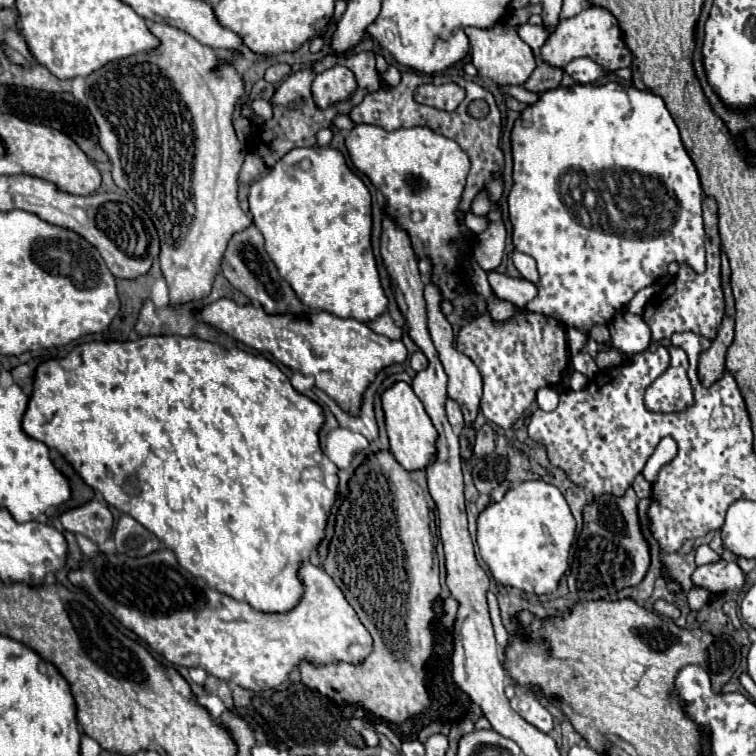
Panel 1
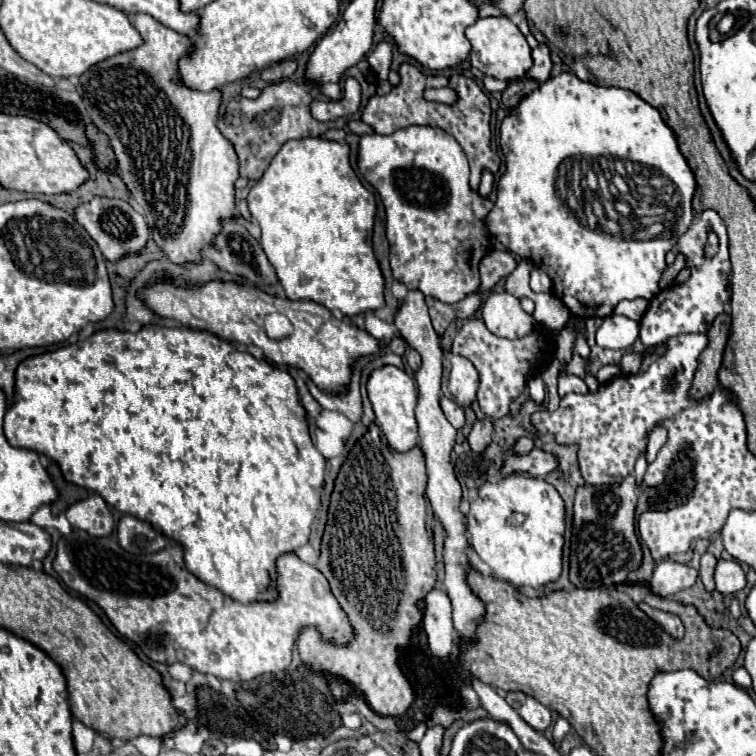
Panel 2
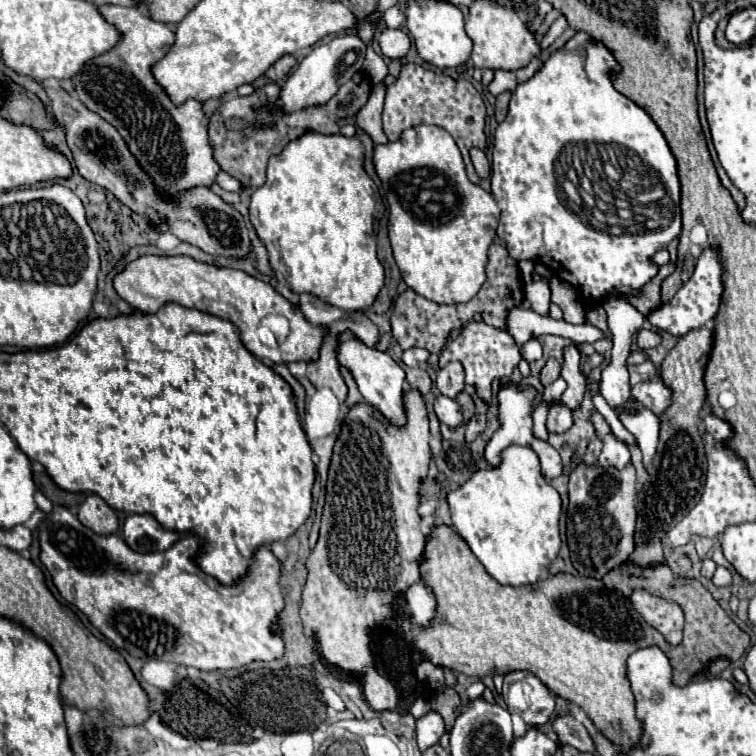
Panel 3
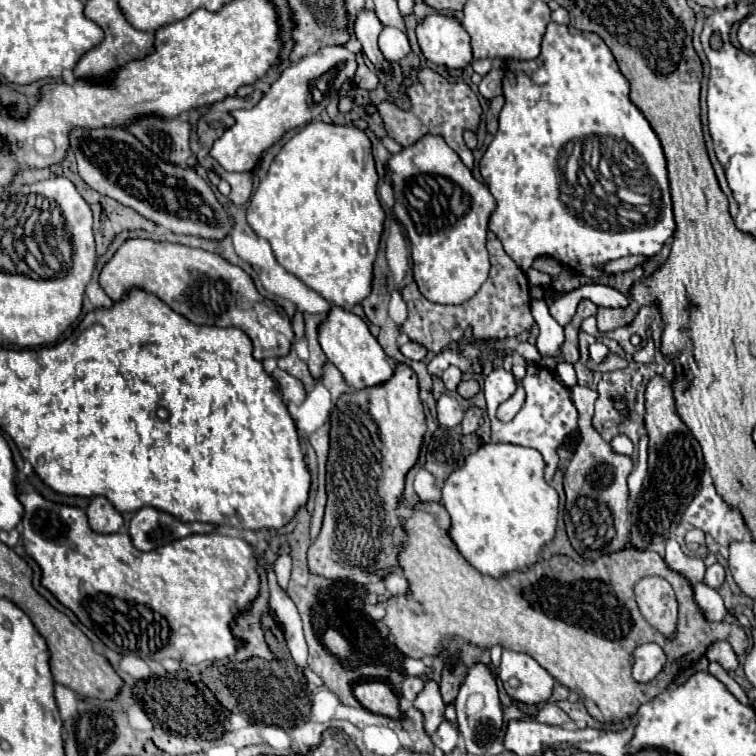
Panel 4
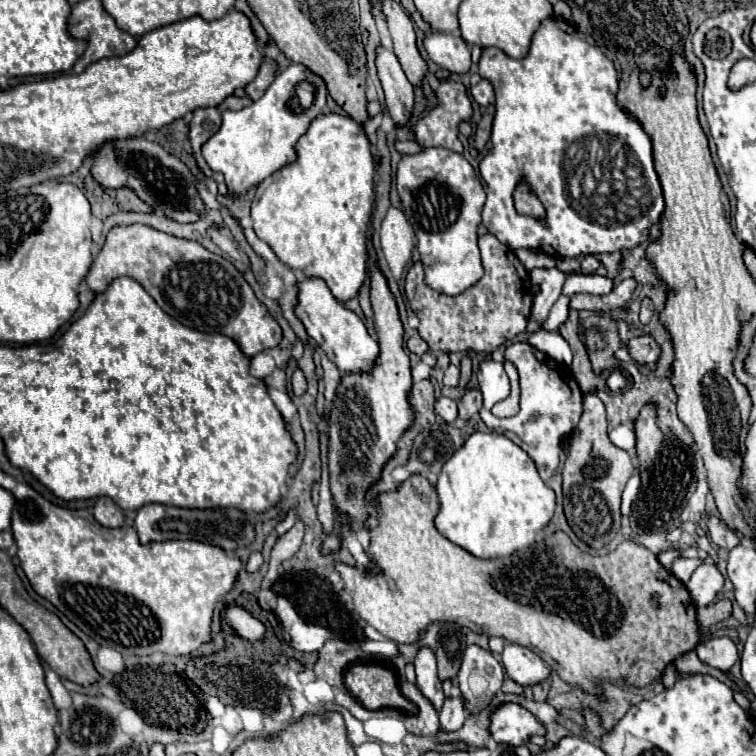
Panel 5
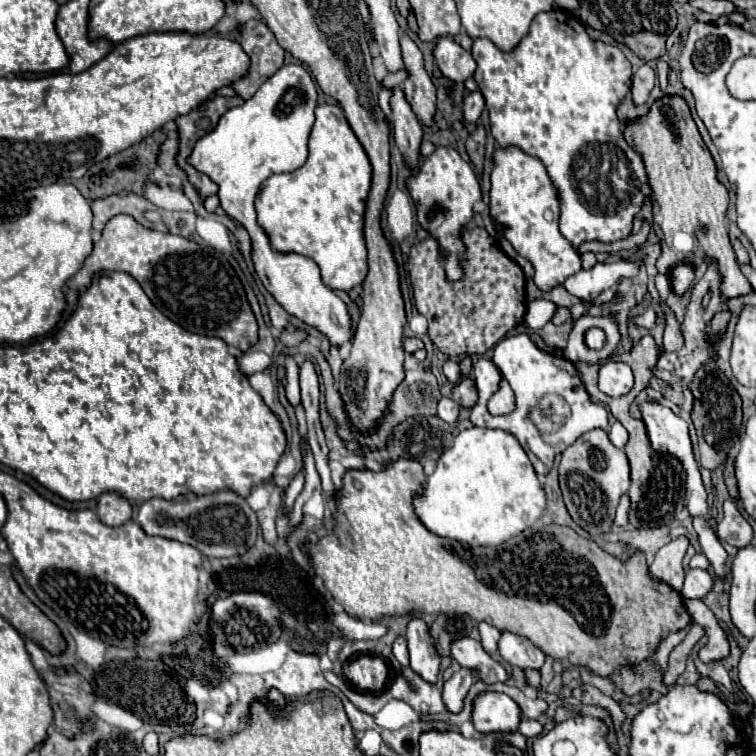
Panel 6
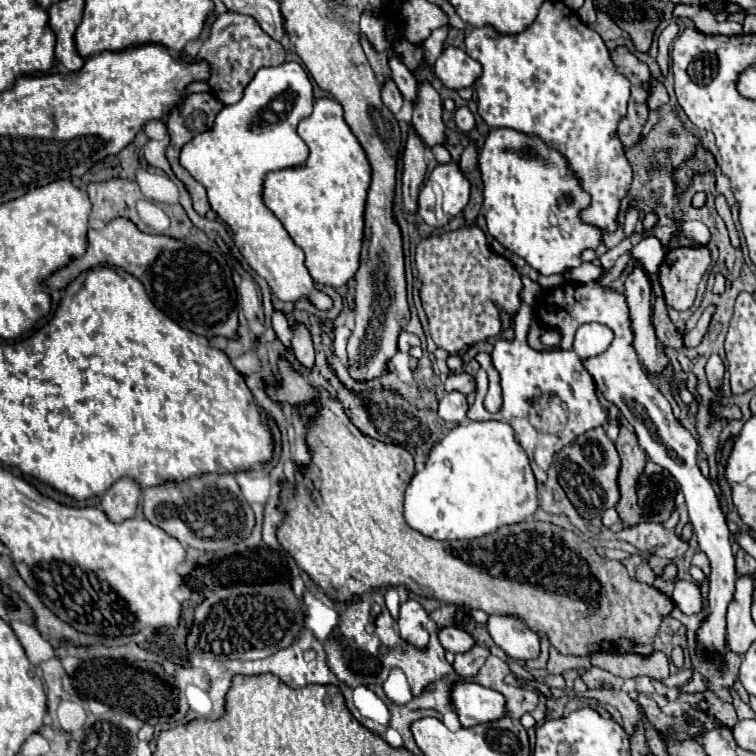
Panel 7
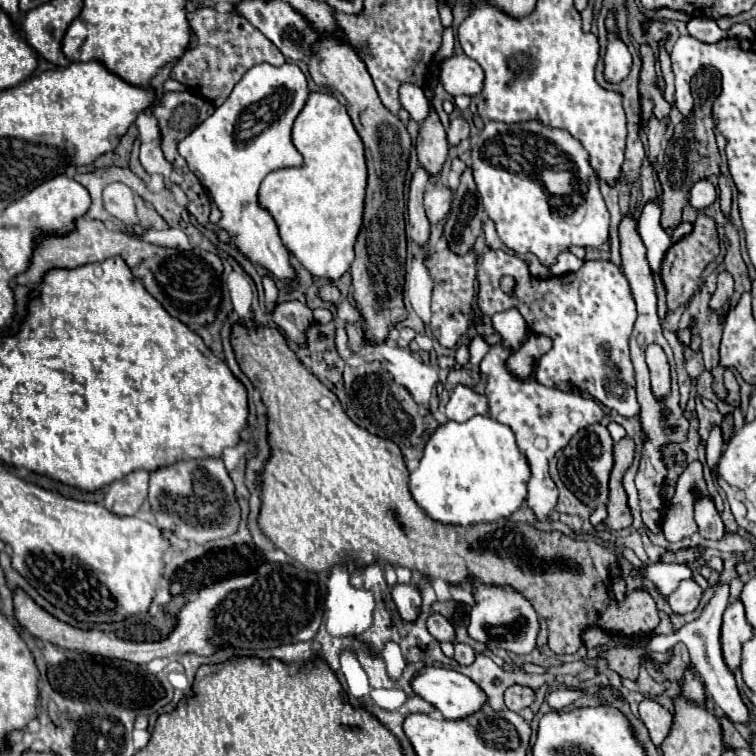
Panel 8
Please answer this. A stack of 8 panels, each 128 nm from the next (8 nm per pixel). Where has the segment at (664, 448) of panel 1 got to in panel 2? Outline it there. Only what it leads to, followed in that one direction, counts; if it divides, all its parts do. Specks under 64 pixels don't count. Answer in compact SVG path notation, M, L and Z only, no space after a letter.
M654 428L650 432L650 436L648 436L648 448L646 448L646 460L648 460L648 464L654 462L656 454L666 444L666 440L668 440L668 432L664 432L664 428Z

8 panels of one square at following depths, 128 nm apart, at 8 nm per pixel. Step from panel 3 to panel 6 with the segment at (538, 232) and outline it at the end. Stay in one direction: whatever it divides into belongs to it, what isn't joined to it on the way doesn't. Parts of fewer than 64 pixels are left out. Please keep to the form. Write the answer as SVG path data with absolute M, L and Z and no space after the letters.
M552 10L552 12L540 12L534 18L532 26L530 26L530 32L522 38L522 42L512 52L498 50L488 38L476 38L474 40L474 46L472 46L472 56L474 56L476 64L478 64L478 68L474 72L474 80L478 82L478 88L484 92L486 108L490 112L490 132L492 132L492 136L494 136L494 140L496 140L498 146L502 146L502 148L518 146L522 152L526 152L526 154L536 156L536 158L542 160L542 164L548 170L548 176L550 176L552 184L558 190L558 200L560 200L560 218L558 218L558 224L560 224L562 236L574 248L578 248L582 242L590 242L590 240L614 242L614 240L626 238L632 232L632 220L634 220L634 216L640 212L644 200L650 198L650 184L648 184L648 176L646 176L646 170L644 170L642 156L632 146L628 146L628 142L624 140L622 130L620 130L620 120L616 116L616 106L626 96L628 86L630 86L630 76L632 76L630 62L620 52L620 48L608 46L604 42L590 40L590 36L586 34L586 28L580 22L576 26L574 24L574 18L570 14L566 14L564 10Z

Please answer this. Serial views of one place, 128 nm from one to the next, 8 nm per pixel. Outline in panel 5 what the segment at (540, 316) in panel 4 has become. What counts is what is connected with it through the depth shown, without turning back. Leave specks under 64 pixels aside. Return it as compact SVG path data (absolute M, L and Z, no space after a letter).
M540 330L536 334L532 334L528 338L528 344L534 346L536 350L544 352L546 356L550 356L552 360L556 360L558 364L572 364L572 352L568 342L558 334L558 332L548 332L548 330Z

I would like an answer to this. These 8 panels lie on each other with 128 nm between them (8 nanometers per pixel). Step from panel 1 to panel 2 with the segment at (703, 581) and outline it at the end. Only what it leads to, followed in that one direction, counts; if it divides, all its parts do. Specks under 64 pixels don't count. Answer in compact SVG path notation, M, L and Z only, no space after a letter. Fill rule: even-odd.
M718 560L714 568L716 590L724 596L732 596L746 586L746 574L736 560ZM662 561L653 572L650 588L655 594L667 597L691 587L697 577L698 571L691 566L673 561Z

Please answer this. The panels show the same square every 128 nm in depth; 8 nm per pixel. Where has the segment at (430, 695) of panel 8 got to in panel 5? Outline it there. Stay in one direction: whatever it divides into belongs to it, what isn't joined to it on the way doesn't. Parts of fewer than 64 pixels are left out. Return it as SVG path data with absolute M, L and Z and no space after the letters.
M504 704L494 712L490 732L500 744L522 746L532 736L544 736L546 728L526 708L518 704Z

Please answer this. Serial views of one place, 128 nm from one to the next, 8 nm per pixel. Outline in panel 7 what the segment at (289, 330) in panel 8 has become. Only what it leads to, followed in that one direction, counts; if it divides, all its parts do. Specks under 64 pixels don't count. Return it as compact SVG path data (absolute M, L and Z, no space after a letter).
M296 324L296 326L294 326L292 348L294 348L296 360L298 360L304 368L308 368L308 370L314 368L314 348L312 348L310 332L308 332L302 324Z

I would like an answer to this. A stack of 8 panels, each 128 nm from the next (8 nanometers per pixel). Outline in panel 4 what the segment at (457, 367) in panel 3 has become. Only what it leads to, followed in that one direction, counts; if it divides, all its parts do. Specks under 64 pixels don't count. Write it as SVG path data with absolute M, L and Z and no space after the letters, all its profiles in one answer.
M448 366L444 370L444 374L442 374L442 382L444 382L444 386L446 386L448 392L454 392L456 386L460 384L460 380L462 380L462 372L456 366Z

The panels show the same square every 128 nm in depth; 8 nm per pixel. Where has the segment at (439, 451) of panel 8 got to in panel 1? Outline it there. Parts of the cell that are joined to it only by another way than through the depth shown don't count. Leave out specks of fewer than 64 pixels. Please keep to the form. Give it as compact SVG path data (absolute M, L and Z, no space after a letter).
M542 480L510 488L502 502L482 510L478 518L478 548L494 580L526 594L552 594L568 568L568 552L576 536L576 520L562 492Z

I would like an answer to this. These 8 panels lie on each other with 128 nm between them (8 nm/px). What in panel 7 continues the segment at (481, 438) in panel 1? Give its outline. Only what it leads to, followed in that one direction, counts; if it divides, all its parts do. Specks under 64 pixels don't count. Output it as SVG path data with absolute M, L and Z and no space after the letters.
M462 372L462 374L450 374L446 384L444 384L444 388L446 388L446 392L454 392L456 390L456 392L468 396L470 392L474 392L476 384L474 384L474 378L470 374Z

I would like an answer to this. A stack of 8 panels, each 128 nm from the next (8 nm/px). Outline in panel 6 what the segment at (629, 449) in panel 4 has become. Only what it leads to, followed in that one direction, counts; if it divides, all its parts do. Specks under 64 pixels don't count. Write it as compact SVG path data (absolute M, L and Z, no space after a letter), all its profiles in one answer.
M620 422L612 424L612 428L610 428L608 436L610 436L612 444L614 444L614 446L618 446L618 448L624 448L624 446L626 446L626 442L628 442L628 432L626 432L626 428L624 428Z

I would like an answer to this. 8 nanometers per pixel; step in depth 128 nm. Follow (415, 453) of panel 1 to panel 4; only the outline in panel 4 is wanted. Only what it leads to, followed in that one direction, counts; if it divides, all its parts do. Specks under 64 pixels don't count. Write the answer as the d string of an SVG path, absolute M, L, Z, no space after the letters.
M332 306L328 318L318 328L318 338L320 338L320 346L326 354L326 358L342 372L344 380L352 388L362 390L362 388L380 386L392 378L394 368L392 368L390 360L386 358L378 340L370 334L368 326L356 314Z

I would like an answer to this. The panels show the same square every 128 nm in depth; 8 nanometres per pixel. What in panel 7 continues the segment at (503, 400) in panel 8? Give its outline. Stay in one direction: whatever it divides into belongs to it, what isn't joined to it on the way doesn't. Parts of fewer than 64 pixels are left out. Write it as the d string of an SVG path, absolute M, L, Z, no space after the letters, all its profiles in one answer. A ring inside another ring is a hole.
M522 304L514 316L514 338L496 340L492 362L500 372L500 384L504 394L504 408L496 414L490 414L484 408L486 392L480 388L474 404L468 410L472 422L498 420L514 428L518 442L526 450L530 465L538 484L546 480L546 470L553 463L554 456L562 447L572 443L580 434L592 428L606 428L608 418L596 398L596 388L592 376L582 366L582 360L592 354L602 354L610 346L614 334L604 324L582 324L576 332L572 350L546 350L538 352L528 346L528 328L534 322L534 310L528 304ZM534 412L540 414L540 420L534 420ZM550 418L550 420L548 420ZM536 422L536 424L534 424Z

